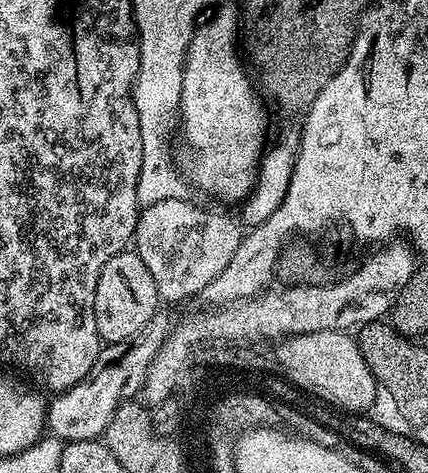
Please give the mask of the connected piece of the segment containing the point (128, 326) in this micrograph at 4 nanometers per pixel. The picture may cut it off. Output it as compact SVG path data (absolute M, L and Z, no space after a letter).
M134 252L113 256L105 268L101 268L95 293L95 319L97 332L104 343L125 342L135 337L149 324L149 320L160 309L161 299L149 268Z

